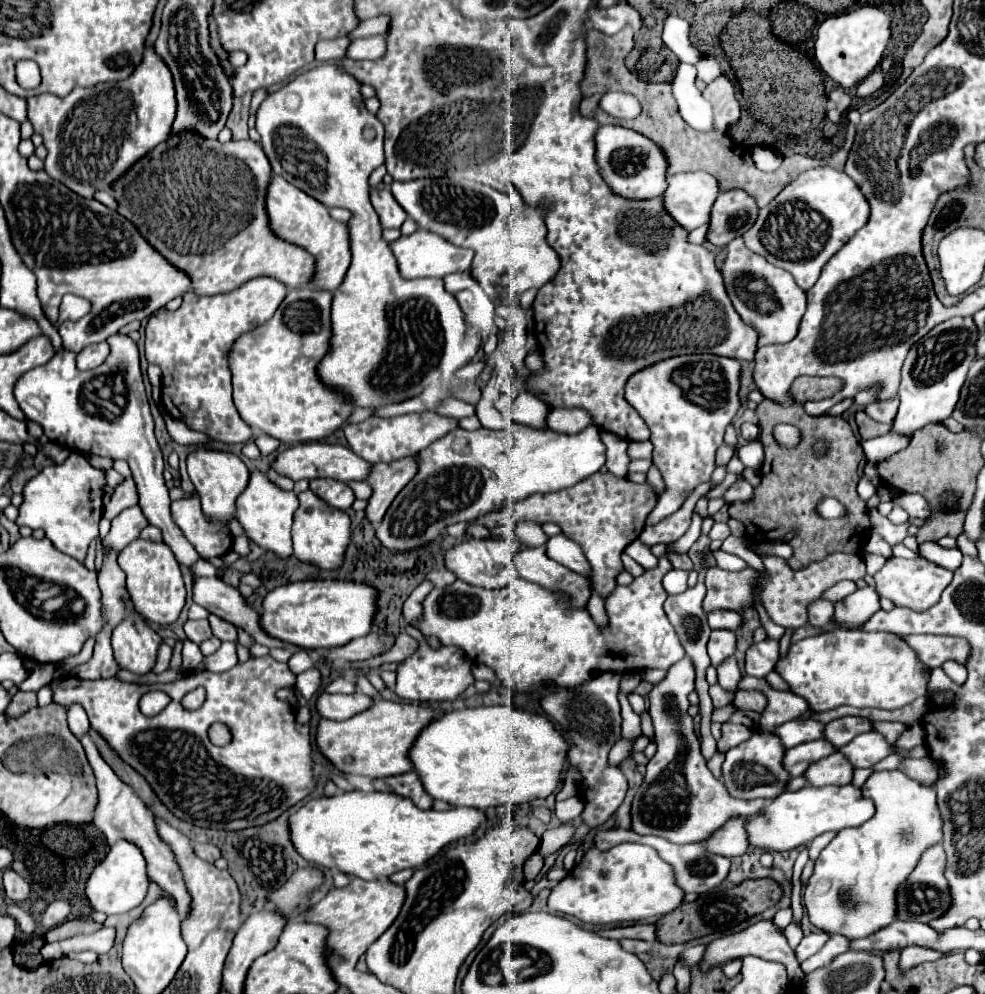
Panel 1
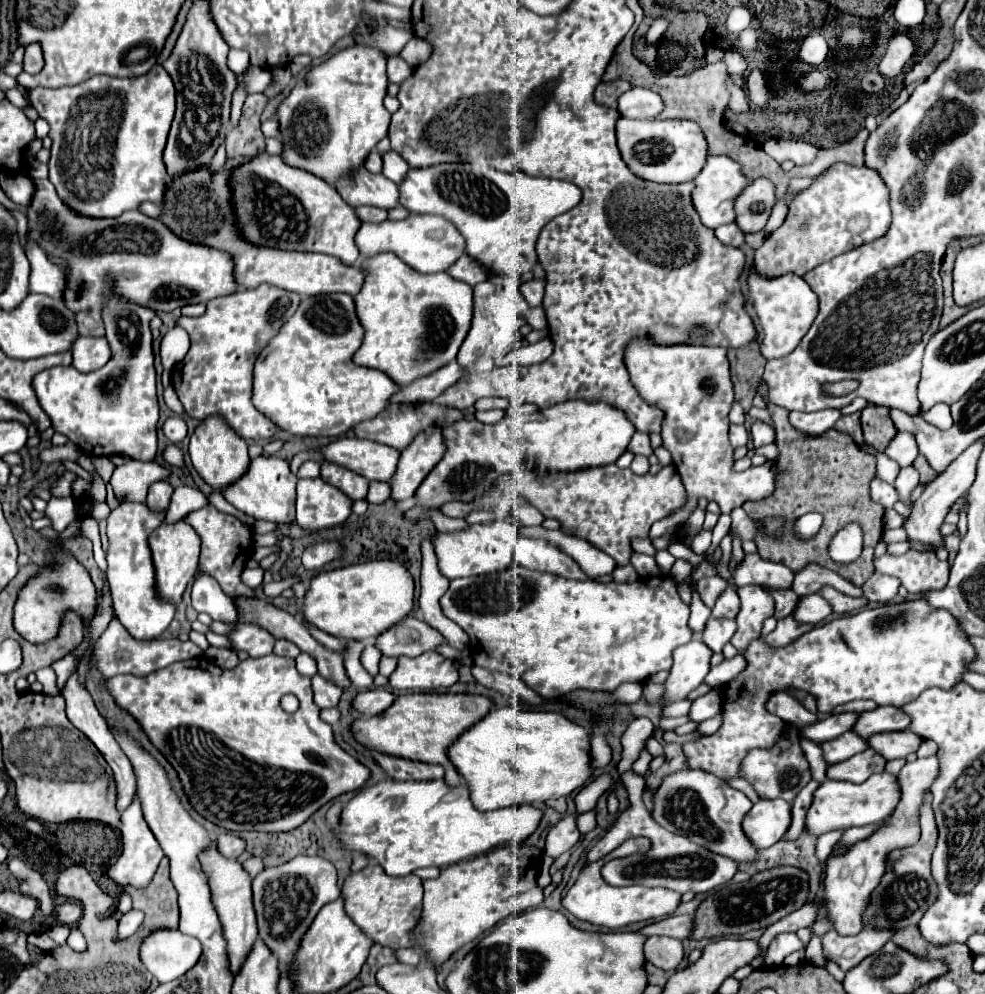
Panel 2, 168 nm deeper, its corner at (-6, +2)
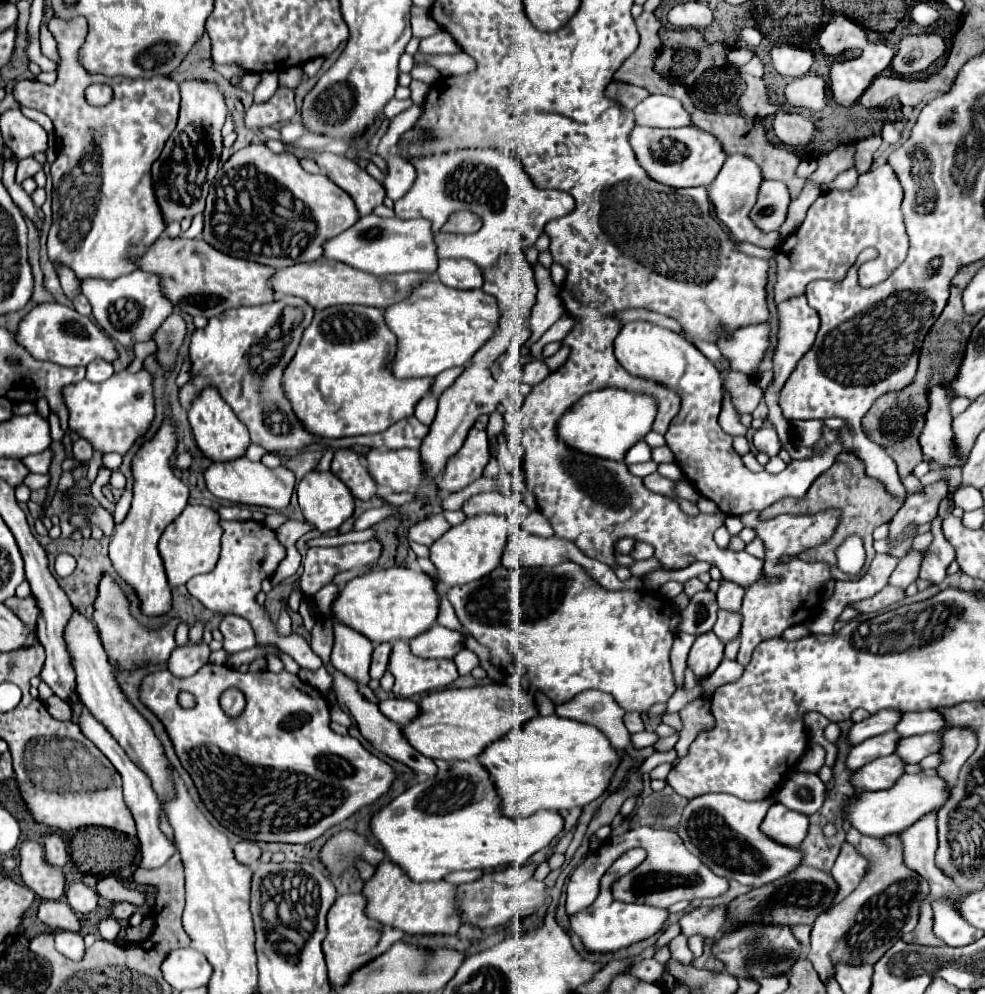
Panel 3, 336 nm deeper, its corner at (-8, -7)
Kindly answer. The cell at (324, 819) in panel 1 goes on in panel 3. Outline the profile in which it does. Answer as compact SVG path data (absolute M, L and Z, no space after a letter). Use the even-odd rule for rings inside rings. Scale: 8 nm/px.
M472 759L466 763L452 763L450 771L440 771L434 779L426 779L424 783L406 789L390 805L374 813L368 825L388 859L402 867L402 871L418 883L440 881L444 875L458 869L496 869L504 865L522 865L536 851L544 849L564 827L564 821L556 811L538 811L530 817L510 819L498 813L498 803L500 799L484 767ZM394 809L402 809L402 815L394 815Z

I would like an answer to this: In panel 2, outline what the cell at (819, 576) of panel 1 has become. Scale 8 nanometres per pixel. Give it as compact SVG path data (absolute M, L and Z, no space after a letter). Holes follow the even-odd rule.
M710 576L710 578L702 578L702 580L698 580L696 584L694 584L694 590L698 592L698 596L700 596L700 600L708 606L708 608L712 608L714 606L714 602L716 602L716 598L722 594L722 590L726 588L726 580L722 580L720 576Z

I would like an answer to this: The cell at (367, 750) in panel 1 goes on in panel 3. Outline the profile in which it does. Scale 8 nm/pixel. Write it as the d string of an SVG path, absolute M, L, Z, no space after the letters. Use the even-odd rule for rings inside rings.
M484 685L470 689L444 689L420 699L420 713L414 721L402 727L402 735L428 759L444 759L448 763L470 761L478 757L490 741L496 741L510 731L510 727L522 725L536 715L534 697L522 687Z

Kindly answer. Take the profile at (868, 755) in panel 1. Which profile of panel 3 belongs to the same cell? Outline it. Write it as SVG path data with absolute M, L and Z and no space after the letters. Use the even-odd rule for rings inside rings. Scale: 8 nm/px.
M936 733L906 737L906 739L900 739L898 741L894 753L904 763L920 763L926 755L940 751L940 741L942 741L942 737L936 735Z

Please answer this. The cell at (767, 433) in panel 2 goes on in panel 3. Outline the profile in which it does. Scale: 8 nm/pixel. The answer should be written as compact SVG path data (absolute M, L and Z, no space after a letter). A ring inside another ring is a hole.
M760 427L756 433L754 433L754 447L756 451L762 451L766 455L778 455L778 451L782 449L780 447L780 439L776 435L776 429L774 427Z

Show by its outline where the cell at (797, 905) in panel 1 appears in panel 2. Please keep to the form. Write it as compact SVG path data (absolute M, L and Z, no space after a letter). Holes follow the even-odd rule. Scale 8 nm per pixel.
M812 936L810 944L806 946L806 960L814 966L826 966L826 958L822 956L822 942L818 936Z

